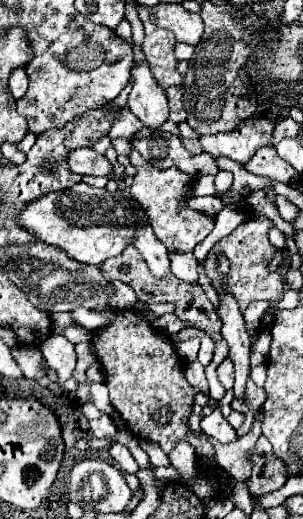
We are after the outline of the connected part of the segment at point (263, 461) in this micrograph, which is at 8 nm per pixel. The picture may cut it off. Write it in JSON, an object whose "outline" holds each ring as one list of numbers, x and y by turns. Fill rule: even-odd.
{"outline":[[265,436,257,440,257,446,251,450,251,458,253,458,253,472,251,478,247,480,251,494,263,496,267,492,281,488,287,482,285,466,281,466,281,462,273,458,271,444]]}

